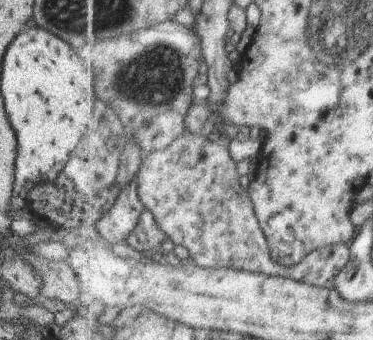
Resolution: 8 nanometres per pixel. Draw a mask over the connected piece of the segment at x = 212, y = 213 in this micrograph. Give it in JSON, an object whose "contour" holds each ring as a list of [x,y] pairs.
{"contour":[[[185,133],[177,137],[167,148],[153,151],[142,150],[140,164],[136,172],[137,192],[146,210],[150,210],[159,228],[176,245],[180,244],[189,251],[189,259],[197,266],[207,269],[229,267],[250,273],[263,273],[267,276],[285,277],[303,281],[314,287],[333,288],[337,274],[351,260],[351,245],[327,245],[305,257],[298,265],[281,266],[272,259],[268,238],[264,235],[260,221],[248,189],[241,186],[237,164],[230,153],[230,147],[223,141],[211,140],[203,135]]]}

